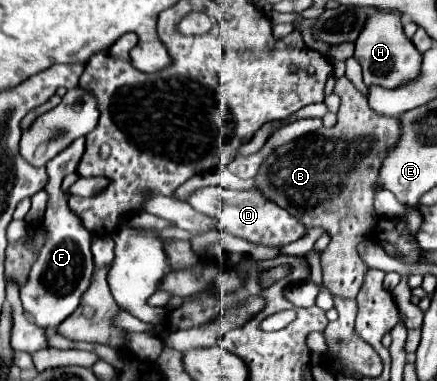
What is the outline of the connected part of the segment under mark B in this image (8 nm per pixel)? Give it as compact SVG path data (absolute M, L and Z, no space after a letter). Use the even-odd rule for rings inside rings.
M347 76L335 78L335 90L341 98L341 108L337 114L337 124L333 128L321 128L313 134L307 134L303 138L297 138L285 146L279 146L271 158L261 166L257 174L257 188L271 198L275 204L283 206L291 216L295 216L305 226L321 226L329 232L331 242L321 252L321 266L323 266L323 288L327 288L333 296L339 298L355 298L359 292L359 286L363 284L363 278L367 274L367 264L361 260L357 246L371 236L375 230L375 208L373 198L375 192L383 190L379 186L379 172L387 158L387 152L397 146L401 136L401 122L399 118L381 116L375 110L369 108L367 98L353 86L353 82Z

